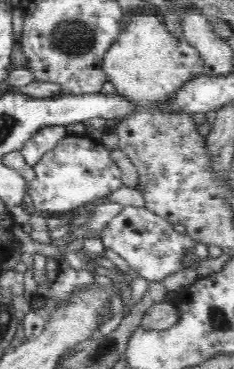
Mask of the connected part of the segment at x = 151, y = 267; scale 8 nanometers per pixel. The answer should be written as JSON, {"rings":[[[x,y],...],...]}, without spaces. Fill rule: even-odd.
{"rings":[[[136,206],[124,207],[114,216],[100,234],[106,250],[119,254],[129,264],[129,268],[149,283],[160,282],[169,274],[187,270],[199,260],[200,245],[188,235],[174,231],[170,222],[156,216],[152,211]]]}

